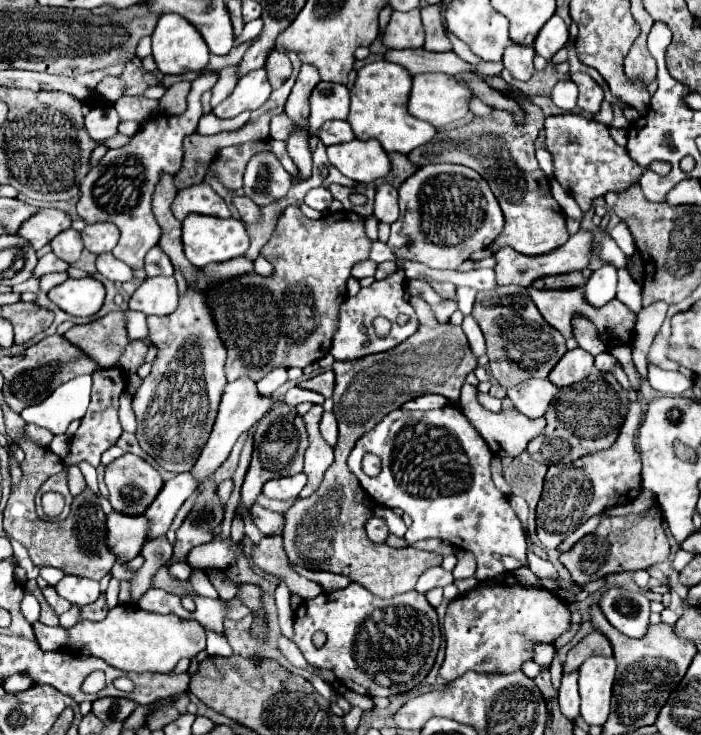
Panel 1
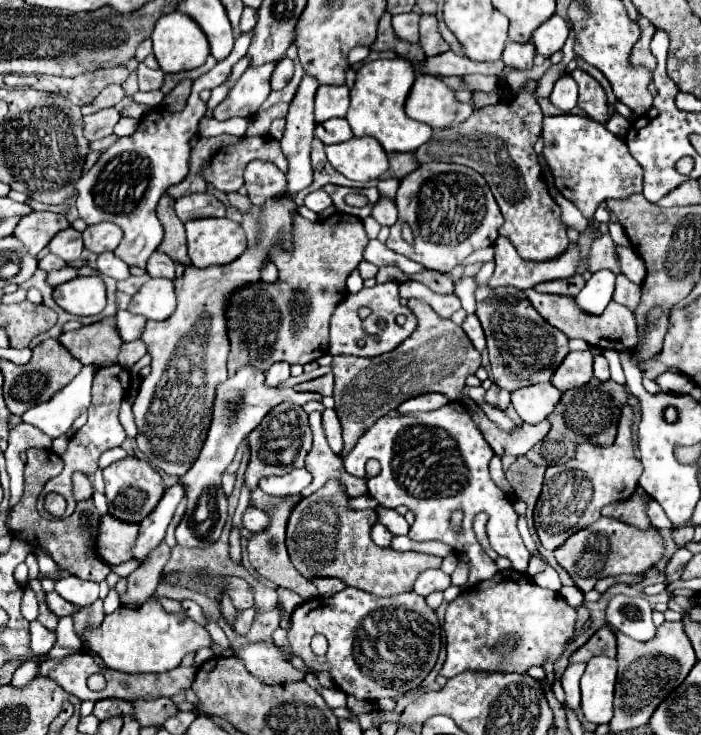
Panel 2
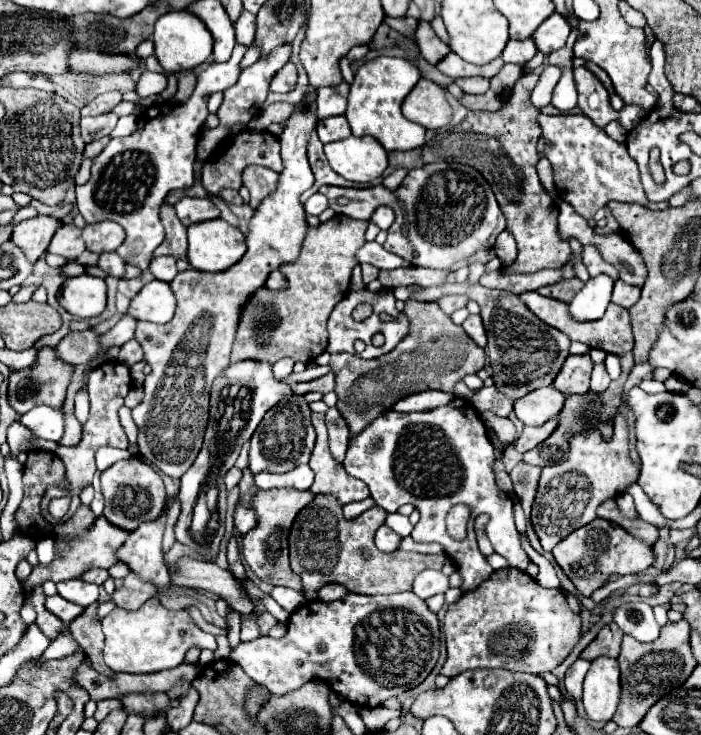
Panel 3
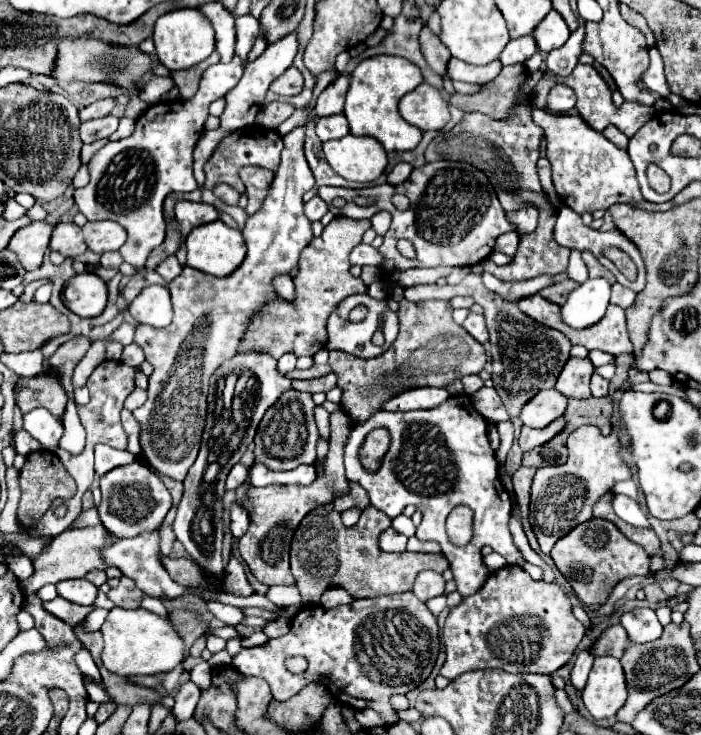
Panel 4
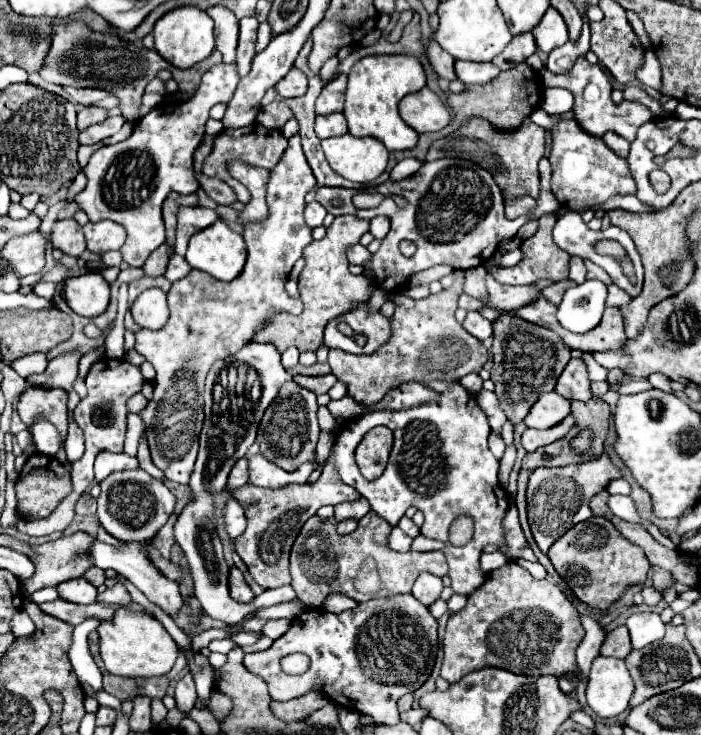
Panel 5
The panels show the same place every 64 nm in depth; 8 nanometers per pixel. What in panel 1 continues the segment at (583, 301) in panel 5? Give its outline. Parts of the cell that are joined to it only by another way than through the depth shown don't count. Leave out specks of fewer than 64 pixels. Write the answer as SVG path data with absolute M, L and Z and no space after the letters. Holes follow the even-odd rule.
M602 266L592 272L584 286L584 300L594 306L602 308L606 302L616 296L616 270L612 266Z

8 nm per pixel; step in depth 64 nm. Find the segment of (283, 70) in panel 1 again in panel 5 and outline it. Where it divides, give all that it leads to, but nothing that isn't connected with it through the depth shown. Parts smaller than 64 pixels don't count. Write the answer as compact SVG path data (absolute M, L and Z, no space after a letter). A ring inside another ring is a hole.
M292 68L278 84L276 84L276 90L282 98L296 98L296 96L302 96L306 90L308 90L308 78L298 70L298 68Z

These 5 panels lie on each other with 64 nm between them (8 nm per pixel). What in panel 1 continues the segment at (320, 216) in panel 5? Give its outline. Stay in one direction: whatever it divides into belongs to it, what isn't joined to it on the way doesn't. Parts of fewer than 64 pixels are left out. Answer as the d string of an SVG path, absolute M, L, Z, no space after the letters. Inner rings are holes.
M314 188L314 190L310 190L310 192L306 194L304 204L308 204L308 206L314 208L314 210L324 212L324 210L328 210L330 204L332 204L332 194L328 192L328 188Z

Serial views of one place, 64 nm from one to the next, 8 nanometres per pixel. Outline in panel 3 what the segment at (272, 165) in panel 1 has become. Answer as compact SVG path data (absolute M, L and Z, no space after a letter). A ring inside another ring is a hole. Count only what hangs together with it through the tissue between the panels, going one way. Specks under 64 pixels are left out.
M248 166L242 174L242 180L244 180L244 186L250 190L250 208L256 210L258 204L268 196L272 194L272 188L276 188L276 180L278 180L278 174L272 172L270 168L264 168L264 166Z

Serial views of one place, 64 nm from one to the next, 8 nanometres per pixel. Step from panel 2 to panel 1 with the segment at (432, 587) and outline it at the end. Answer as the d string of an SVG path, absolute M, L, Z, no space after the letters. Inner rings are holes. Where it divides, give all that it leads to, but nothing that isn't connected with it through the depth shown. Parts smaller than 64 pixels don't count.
M436 566L436 568L428 568L420 578L418 578L418 584L416 584L416 592L422 592L426 594L428 590L432 588L438 588L438 586L446 586L446 584L452 584L454 578L452 578L452 572L446 572L444 568Z

